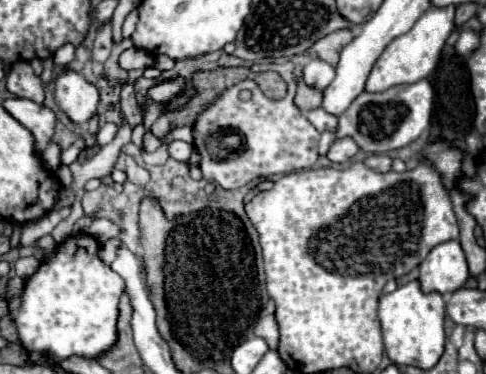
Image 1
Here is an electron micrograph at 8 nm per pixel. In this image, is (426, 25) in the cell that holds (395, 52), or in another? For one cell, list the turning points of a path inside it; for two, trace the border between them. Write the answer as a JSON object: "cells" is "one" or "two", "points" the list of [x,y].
{"cells":"one","points":[[413,48],[419,32]]}

